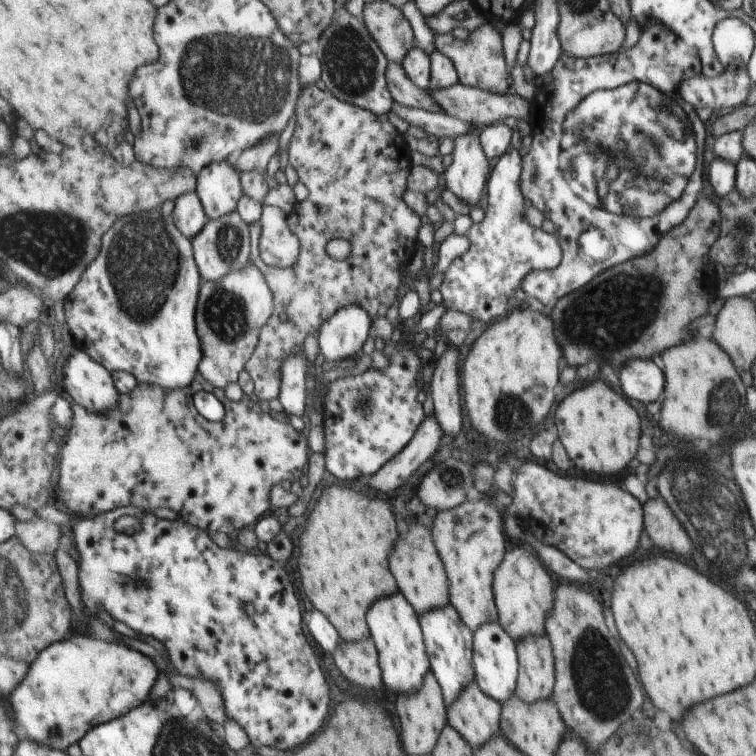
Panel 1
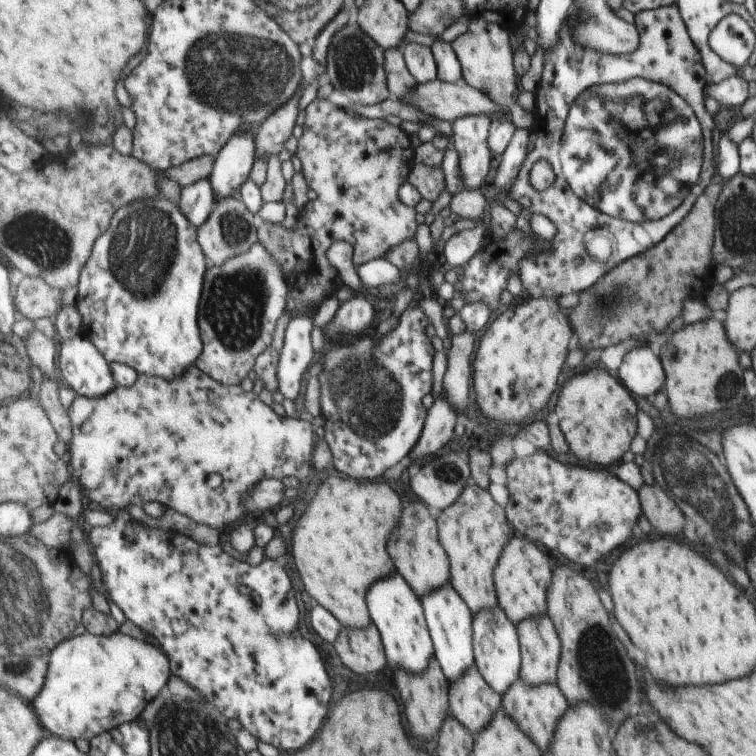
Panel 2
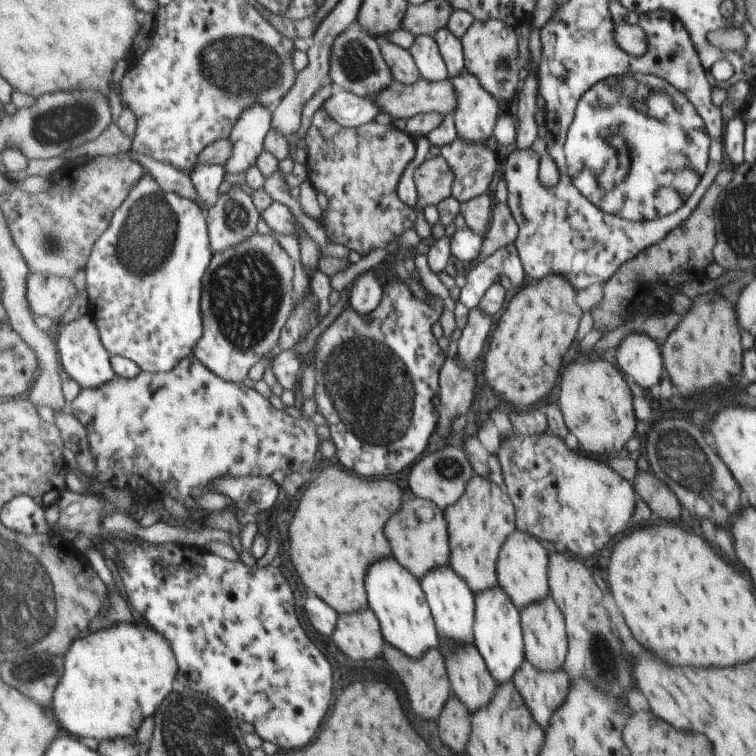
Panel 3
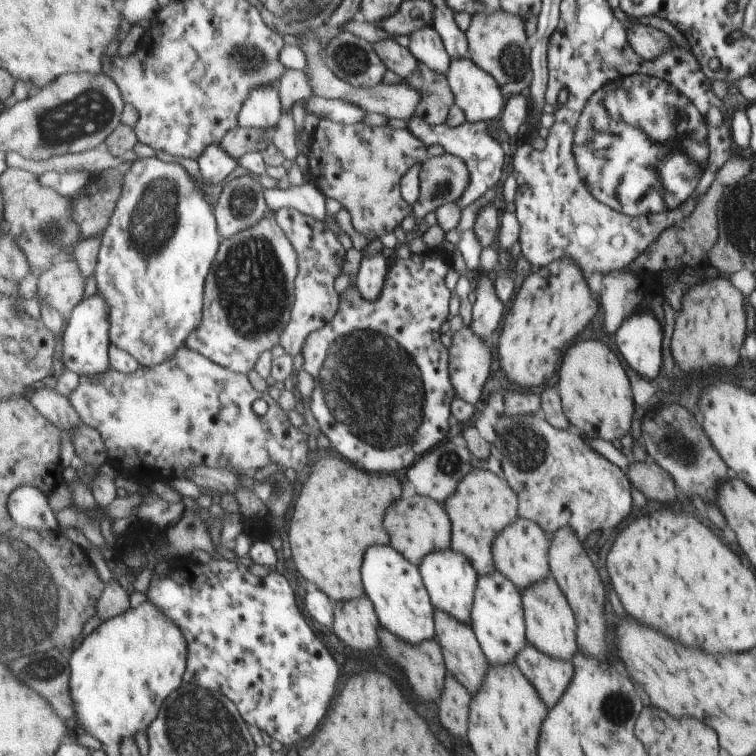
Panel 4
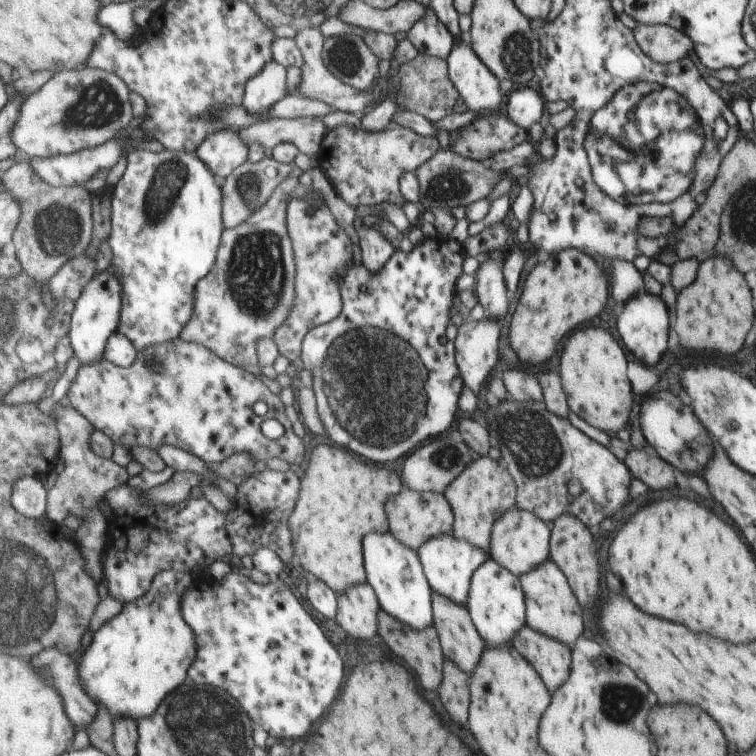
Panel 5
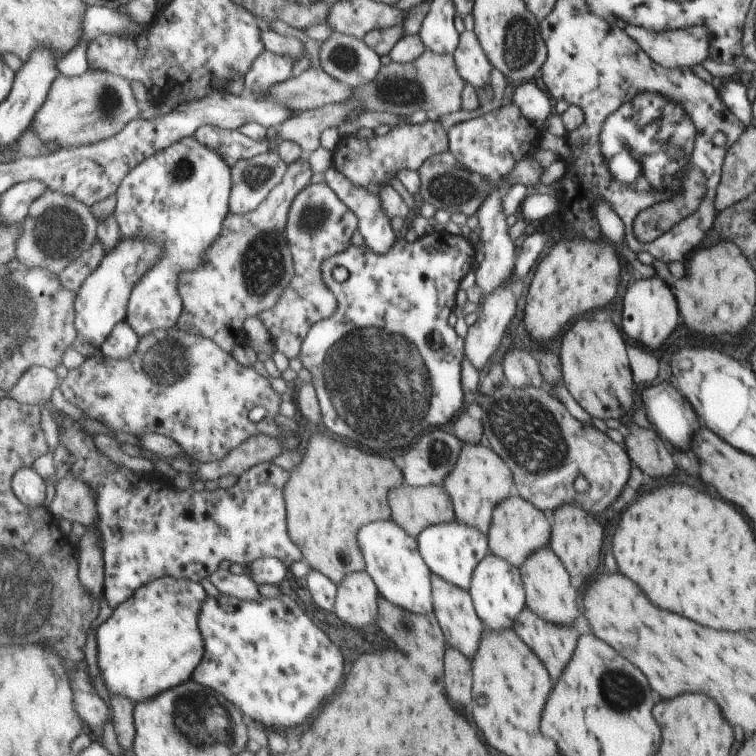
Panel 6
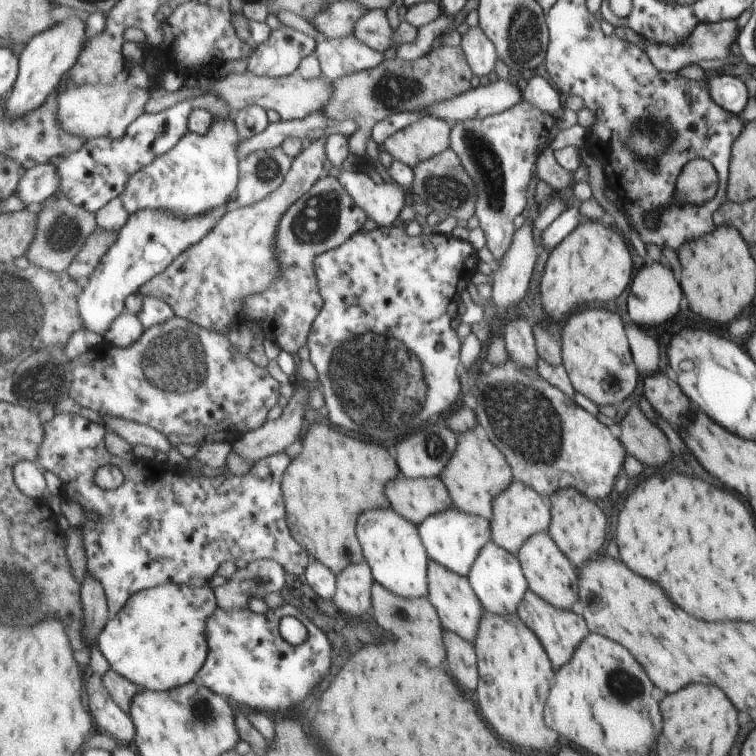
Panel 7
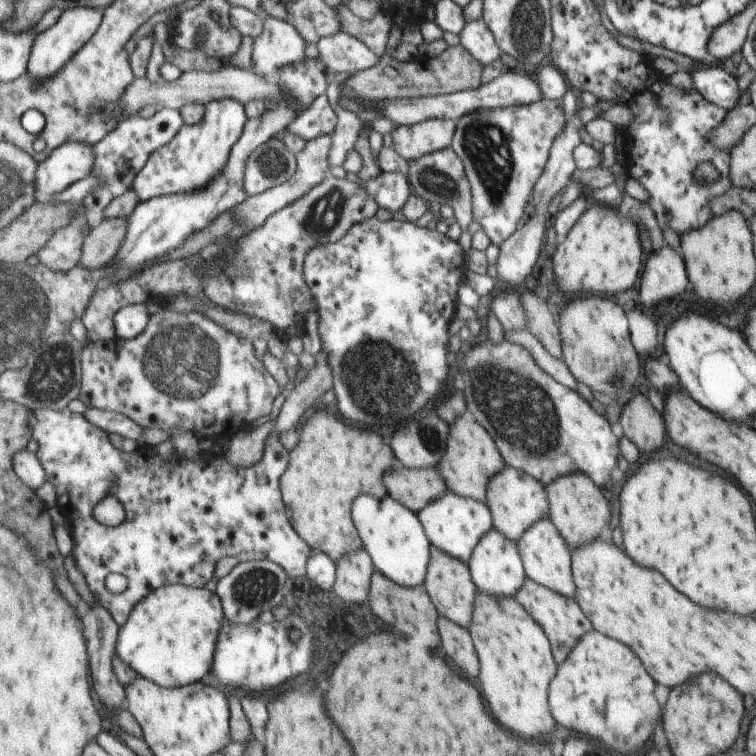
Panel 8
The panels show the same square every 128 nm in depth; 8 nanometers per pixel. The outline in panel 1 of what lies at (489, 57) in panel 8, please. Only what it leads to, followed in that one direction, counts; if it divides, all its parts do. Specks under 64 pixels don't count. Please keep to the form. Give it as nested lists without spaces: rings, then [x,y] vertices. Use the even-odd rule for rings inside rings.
[[[472,126],[470,134],[453,140],[451,164],[443,174],[445,189],[469,207],[469,210],[480,204],[481,191],[489,172],[489,164],[478,142],[480,130]]]

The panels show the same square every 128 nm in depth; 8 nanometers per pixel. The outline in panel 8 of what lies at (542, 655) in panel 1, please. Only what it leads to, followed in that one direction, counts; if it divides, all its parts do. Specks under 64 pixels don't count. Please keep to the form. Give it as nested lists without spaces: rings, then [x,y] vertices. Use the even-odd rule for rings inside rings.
[[[542,519],[526,530],[516,543],[516,552],[519,554],[524,574],[528,580],[546,587],[552,592],[557,592],[565,598],[574,598],[576,585],[575,579],[571,578],[569,550],[565,548],[565,542],[561,538],[560,532],[548,519]]]

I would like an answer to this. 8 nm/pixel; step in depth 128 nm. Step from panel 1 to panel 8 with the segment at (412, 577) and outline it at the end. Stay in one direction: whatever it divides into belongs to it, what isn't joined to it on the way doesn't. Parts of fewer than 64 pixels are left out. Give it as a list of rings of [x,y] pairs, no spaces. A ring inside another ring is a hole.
[[[401,466],[398,470],[385,472],[382,482],[387,496],[415,514],[446,492],[435,468],[407,469]]]

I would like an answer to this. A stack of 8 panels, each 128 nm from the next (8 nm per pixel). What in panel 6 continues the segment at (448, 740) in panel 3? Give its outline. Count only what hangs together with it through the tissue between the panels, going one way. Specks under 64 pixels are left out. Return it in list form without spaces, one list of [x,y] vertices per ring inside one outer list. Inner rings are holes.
[[[445,650],[445,694],[449,694],[449,702],[457,706],[469,704],[469,686],[472,684],[471,659],[465,658],[459,650]]]

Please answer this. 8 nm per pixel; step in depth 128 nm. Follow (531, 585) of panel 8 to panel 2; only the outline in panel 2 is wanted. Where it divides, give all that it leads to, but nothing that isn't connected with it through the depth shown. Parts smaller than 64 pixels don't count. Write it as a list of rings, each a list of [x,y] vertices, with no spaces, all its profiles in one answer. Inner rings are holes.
[[[517,678],[512,686],[509,686],[507,692],[501,695],[500,708],[505,710],[505,714],[517,724],[517,728],[539,748],[539,752],[545,752],[545,748],[549,746],[555,730],[555,724],[563,712],[567,710],[567,700],[563,698],[563,694],[559,692],[556,682],[549,684],[525,684],[523,680]]]

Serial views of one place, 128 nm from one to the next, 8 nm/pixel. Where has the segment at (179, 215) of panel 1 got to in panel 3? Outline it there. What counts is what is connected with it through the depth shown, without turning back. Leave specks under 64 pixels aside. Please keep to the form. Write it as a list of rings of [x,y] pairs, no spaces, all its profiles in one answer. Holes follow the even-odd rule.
[[[199,165],[191,172],[191,178],[199,198],[195,202],[203,213],[208,214],[229,184],[224,165]]]

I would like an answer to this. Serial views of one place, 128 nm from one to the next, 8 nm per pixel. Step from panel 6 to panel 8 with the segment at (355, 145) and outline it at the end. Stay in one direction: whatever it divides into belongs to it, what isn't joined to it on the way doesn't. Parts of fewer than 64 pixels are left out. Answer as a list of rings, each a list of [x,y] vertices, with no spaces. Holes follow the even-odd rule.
[[[426,119],[413,125],[396,127],[391,133],[391,148],[405,161],[415,161],[425,154],[450,147],[454,136],[455,122]]]

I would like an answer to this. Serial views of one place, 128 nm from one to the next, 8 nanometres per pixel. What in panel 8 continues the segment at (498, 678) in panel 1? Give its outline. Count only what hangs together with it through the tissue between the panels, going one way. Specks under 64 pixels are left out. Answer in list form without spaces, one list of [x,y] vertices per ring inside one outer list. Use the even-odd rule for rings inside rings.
[[[491,528],[473,548],[468,561],[468,570],[476,591],[489,597],[514,597],[526,580],[516,544]]]

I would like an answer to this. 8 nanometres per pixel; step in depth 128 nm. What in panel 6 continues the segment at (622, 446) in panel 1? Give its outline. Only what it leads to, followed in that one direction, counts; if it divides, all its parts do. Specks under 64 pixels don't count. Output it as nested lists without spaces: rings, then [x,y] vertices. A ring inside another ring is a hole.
[[[581,318],[563,334],[558,356],[563,386],[591,418],[617,419],[631,408],[631,370],[625,358],[625,344],[613,322]]]

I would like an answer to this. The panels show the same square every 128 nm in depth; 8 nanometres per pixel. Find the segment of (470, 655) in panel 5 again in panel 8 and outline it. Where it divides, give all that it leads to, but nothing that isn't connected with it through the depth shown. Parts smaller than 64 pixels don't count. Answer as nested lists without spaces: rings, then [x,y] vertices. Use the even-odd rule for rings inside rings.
[[[433,546],[429,548],[429,561],[425,572],[422,588],[427,592],[429,599],[440,612],[440,616],[452,621],[459,627],[468,628],[473,611],[473,604],[476,594],[476,586],[471,580],[471,572],[468,566],[450,558],[447,554],[441,553]]]

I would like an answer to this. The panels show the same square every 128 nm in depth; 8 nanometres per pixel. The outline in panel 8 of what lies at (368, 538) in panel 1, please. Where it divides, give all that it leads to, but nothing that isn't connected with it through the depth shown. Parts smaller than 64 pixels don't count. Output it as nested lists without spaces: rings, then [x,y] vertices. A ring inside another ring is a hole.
[[[325,410],[316,411],[306,421],[298,437],[297,446],[290,452],[289,469],[280,481],[284,502],[288,508],[288,516],[293,529],[312,548],[312,551],[327,554],[329,559],[336,564],[341,558],[362,548],[351,518],[355,496],[369,494],[375,499],[386,498],[387,492],[382,477],[393,466],[394,455],[377,434],[373,434],[369,430],[357,430],[357,428],[345,426],[343,422],[339,422],[335,416],[331,416]]]

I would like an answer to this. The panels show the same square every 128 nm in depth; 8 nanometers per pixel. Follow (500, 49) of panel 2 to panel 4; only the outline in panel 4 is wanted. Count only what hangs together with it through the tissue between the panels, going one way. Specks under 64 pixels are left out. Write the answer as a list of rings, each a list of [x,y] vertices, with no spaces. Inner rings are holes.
[[[497,12],[491,15],[477,14],[471,18],[464,33],[469,59],[473,65],[483,70],[493,81],[503,96],[505,84],[517,82],[523,76],[523,66],[527,66],[527,38],[523,34],[523,24],[516,15]],[[501,48],[503,48],[503,72],[501,72]]]

